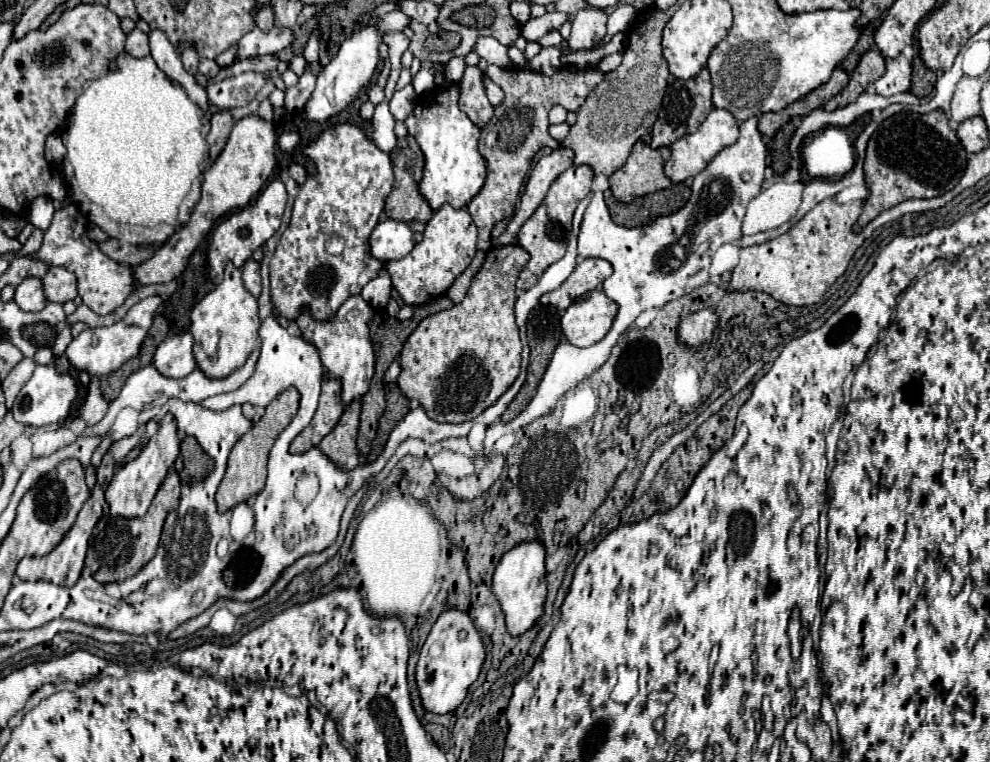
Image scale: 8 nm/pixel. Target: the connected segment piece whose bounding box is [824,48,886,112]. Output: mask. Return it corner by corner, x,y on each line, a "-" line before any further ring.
872,48
870,52
866,52
866,54
862,56
862,60
858,62
856,70
850,74
848,86
846,86
840,94
836,94
834,98
830,98
824,108
826,108
828,112
832,112
832,110
836,110
836,108
848,106
850,102
854,102
854,100
868,88
868,84
876,82
884,72
886,72
884,58
882,58
882,54
880,54
878,48

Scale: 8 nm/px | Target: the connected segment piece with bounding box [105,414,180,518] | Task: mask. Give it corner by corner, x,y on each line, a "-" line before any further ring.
166,414
160,420
160,428
158,434
146,444
146,448
140,452
140,456
132,462
128,462
126,466
122,466
112,482
108,484
105,490
105,499
108,500
109,513
111,516
122,516
122,518
140,518
142,514
146,514
156,490
160,488
168,468
174,464
174,460
180,454
180,440
176,436
176,422
172,414

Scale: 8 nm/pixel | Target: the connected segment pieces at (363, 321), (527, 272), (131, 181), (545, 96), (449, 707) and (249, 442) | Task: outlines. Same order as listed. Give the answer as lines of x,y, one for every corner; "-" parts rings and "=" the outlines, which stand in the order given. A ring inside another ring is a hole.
352,296
340,306
334,318
326,322
318,322
310,314
302,314
296,320
296,324
302,330
302,336
318,348
320,360
328,370
328,376
342,380
344,404
350,404
352,400
360,400
366,394
370,380
374,376
374,346
370,342
370,330
368,330
368,322
372,316
374,316
372,306
362,296
=
572,164
566,172
562,172
552,182
548,196
544,198
546,210
536,210
524,222
524,226
520,228
520,234
518,234
518,244
530,252
530,262
522,268
516,288
530,290
542,278
546,268
562,258
562,254
566,252
566,238
572,230
572,214
574,214
578,202
588,196
590,186
592,186
592,178
594,178
594,172
590,170
590,166
574,166
=
122,52
122,54
116,58
116,68
114,68
112,72
108,72
106,76
88,82
88,84
84,86
82,94
78,96
74,108
72,108
72,114
70,114
70,118
68,118
68,126
63,137
67,150
66,157
62,163
64,178
72,178
74,170
74,177
68,180
67,184
69,187
72,186
72,184
76,184
78,190
82,190
94,204
98,204
98,206
100,206
112,220
116,220
116,222
140,224
140,226
146,226
146,228
154,228
154,226
160,226
160,224
172,224
172,226
176,226
176,224
178,224
178,222
176,222
178,206
182,204
184,196
188,194
192,180
200,176
200,172
202,172
202,170
200,170
200,164
202,164
202,160
204,160
204,154
208,147
204,137
207,131
204,129
203,132
202,128
210,127
203,127
202,120
200,120
200,113
200,108
188,98
188,94
184,92
184,88
182,88
180,84
172,82
172,80
156,66
156,62
152,60
152,56
146,56
146,58
132,58
130,54
=
488,66
486,76
490,76
492,82
504,90
504,100
494,108
492,120
482,130
480,150
488,162
488,178
482,190
468,204
468,212
478,226
478,250
484,252
488,252
492,246
492,226
506,216
512,216
534,154
546,144
558,148
558,142
548,136
550,108
554,104
560,104
564,108
580,108
586,96
604,80
604,72
598,68
562,68
552,76
544,76
540,72
526,72
520,68
502,70
498,66
=
460,610
442,612
424,642
416,664
416,684
422,706
432,714
454,712
466,698
470,684
478,678
484,658
484,644
468,614
=
288,388
284,390
280,396
276,396
268,406
264,416
260,418
260,422
246,432
234,446
230,458
228,458
228,470
226,476
216,492
216,504
220,512
226,512
230,508
234,508
240,502
246,502
250,496
256,496
264,482
266,482
266,464
268,464
268,452
272,448
272,444
276,442
276,438
280,436
280,432
292,422
294,414
298,412
298,404
300,404
300,394
296,388

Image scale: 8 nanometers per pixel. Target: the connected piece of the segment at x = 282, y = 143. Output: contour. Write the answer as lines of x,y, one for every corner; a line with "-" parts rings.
285,131
277,140
278,147
285,152
292,151
300,144
301,138
298,132

